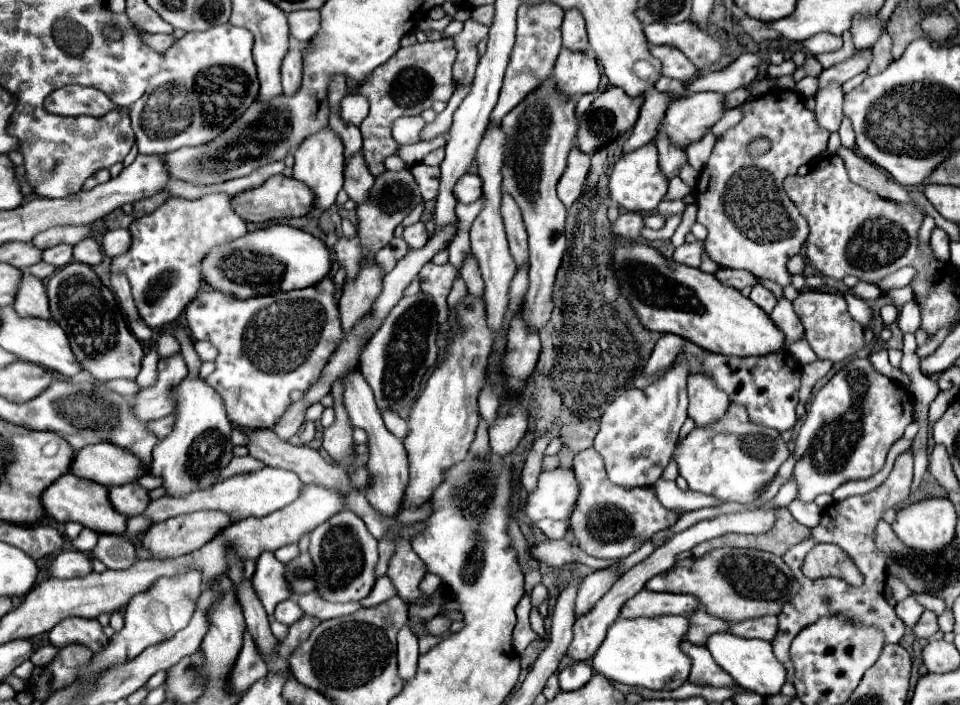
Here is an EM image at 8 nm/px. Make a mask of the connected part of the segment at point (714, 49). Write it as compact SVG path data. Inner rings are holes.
M692 20L680 24L648 24L644 26L644 34L650 44L668 44L678 48L698 70L710 68L724 54L722 42Z

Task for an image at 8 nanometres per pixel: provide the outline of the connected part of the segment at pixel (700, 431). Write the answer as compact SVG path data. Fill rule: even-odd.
M730 404L726 416L708 428L694 428L674 452L680 476L694 492L710 494L722 502L750 504L770 484L778 468L790 456L786 442L778 430L764 428L746 420L744 408Z

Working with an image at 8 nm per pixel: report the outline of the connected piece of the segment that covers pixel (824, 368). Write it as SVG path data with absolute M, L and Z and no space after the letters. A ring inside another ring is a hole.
M816 360L816 362L808 364L808 366L804 366L804 370L802 370L802 388L800 388L800 400L802 402L808 402L812 386L820 378L824 378L830 368L832 368L832 362L828 362L828 360Z

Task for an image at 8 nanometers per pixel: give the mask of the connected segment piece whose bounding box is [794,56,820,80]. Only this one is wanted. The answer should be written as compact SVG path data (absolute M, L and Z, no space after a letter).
M808 56L806 62L804 62L804 66L800 66L800 68L794 72L794 78L800 80L800 78L804 78L804 76L818 76L818 74L820 74L820 64L816 62L816 58Z

